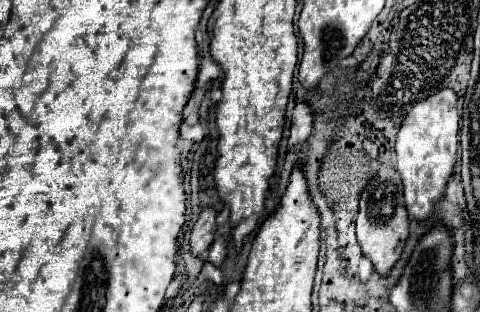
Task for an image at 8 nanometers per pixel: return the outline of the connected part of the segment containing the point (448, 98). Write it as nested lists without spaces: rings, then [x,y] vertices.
[[[451,88],[433,92],[407,112],[397,132],[397,142],[395,142],[397,170],[403,178],[409,218],[425,220],[433,212],[435,202],[445,192],[445,186],[453,174],[455,156],[457,156],[457,134],[459,134],[459,114],[455,104],[457,96]]]

